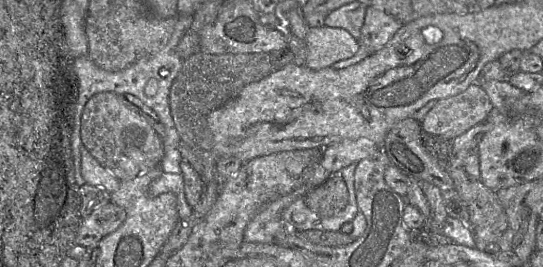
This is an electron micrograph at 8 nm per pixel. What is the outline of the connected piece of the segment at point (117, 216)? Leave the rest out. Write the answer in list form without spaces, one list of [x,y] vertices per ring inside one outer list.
[[[108,202],[83,218],[76,235],[76,245],[85,248],[94,246],[103,237],[114,232],[126,219],[125,210]]]

